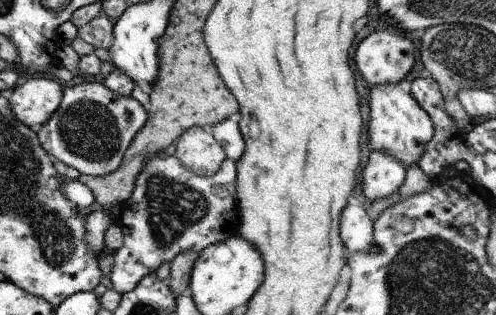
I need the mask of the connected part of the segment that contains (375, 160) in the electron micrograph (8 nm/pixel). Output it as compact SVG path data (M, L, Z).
M372 150L361 174L363 194L371 202L388 197L403 187L405 177L405 166L399 160L387 152Z

